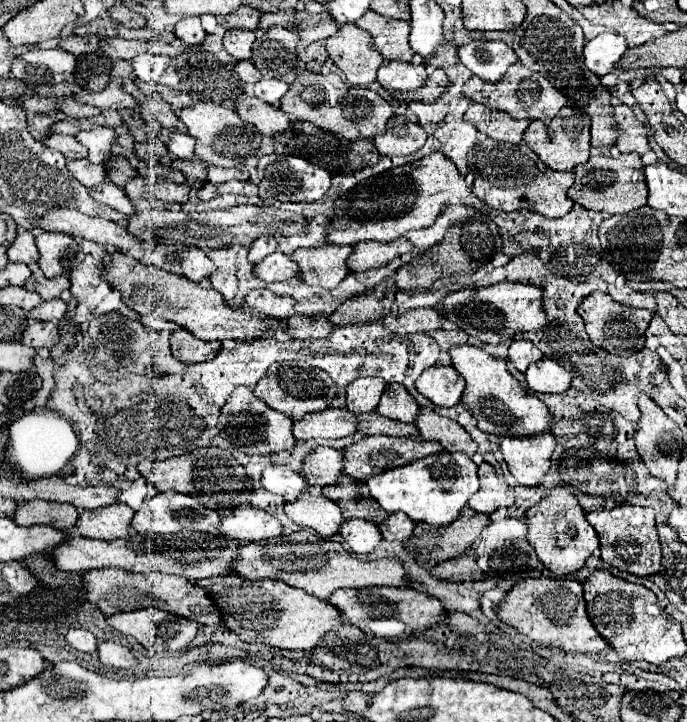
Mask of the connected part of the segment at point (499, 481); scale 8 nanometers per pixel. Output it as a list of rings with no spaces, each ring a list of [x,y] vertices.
[[[487,462],[478,467],[478,474],[487,476],[479,476],[481,488],[467,502],[469,508],[479,514],[489,514],[501,506],[511,506],[515,502],[515,490],[507,486],[507,482],[492,471],[493,467]]]

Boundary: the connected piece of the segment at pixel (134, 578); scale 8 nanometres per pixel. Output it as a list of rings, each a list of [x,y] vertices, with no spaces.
[[[97,568],[83,574],[83,588],[85,588],[85,600],[95,604],[97,610],[101,610],[105,616],[155,606],[165,612],[173,612],[173,614],[197,620],[199,624],[221,624],[221,616],[213,606],[211,598],[207,596],[207,592],[193,586],[183,576],[171,576],[161,572],[133,574],[121,568],[101,568],[101,570]]]

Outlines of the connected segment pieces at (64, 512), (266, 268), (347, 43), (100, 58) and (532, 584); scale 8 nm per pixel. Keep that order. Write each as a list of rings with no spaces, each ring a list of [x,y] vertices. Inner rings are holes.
[[[31,500],[17,504],[13,522],[19,526],[35,526],[45,524],[55,530],[71,530],[77,522],[79,514],[71,504],[59,502],[45,502],[45,500]]]
[[[273,252],[265,256],[265,260],[253,266],[253,276],[263,282],[281,282],[291,280],[299,274],[299,266],[291,262],[283,252]]]
[[[343,24],[335,36],[325,40],[329,58],[339,66],[351,86],[367,86],[375,82],[383,56],[375,52],[371,34],[355,24]]]
[[[83,54],[77,58],[75,66],[75,82],[83,90],[101,90],[109,84],[109,68],[111,60],[103,54]]]
[[[523,578],[515,582],[507,596],[499,602],[497,616],[503,624],[513,626],[517,632],[545,646],[581,654],[599,654],[609,648],[585,612],[581,582],[571,578]]]

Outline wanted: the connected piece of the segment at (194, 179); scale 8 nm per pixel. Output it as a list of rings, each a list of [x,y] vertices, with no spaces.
[[[173,158],[171,168],[177,168],[179,172],[183,172],[191,188],[201,188],[207,182],[207,164],[203,164],[203,160],[199,158],[191,158],[191,160]]]

